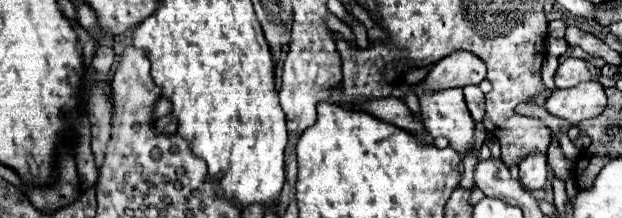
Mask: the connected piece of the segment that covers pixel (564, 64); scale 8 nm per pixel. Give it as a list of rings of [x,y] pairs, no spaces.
[[[564,58],[554,74],[554,80],[556,80],[556,88],[570,88],[574,84],[580,84],[582,80],[590,80],[590,72],[584,60]]]

